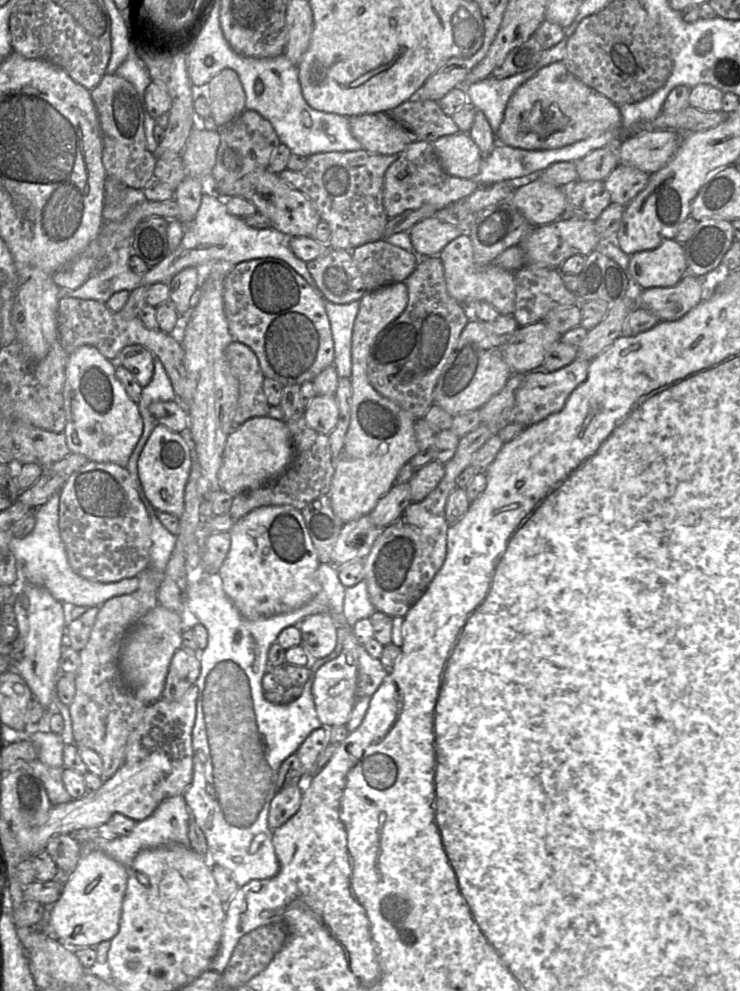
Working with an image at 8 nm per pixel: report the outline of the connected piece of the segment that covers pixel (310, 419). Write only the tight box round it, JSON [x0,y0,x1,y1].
[304,394,338,436]

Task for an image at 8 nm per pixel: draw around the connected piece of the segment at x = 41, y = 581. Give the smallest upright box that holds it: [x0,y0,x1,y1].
[9,492,139,608]

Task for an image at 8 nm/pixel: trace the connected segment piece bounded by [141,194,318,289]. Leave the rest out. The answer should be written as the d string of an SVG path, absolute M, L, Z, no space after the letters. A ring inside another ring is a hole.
M203 194L202 201L195 219L185 226L185 232L180 245L170 252L158 265L144 273L143 286L150 286L156 282L163 282L169 285L171 279L187 267L208 267L218 261L228 261L232 264L261 258L278 258L287 262L309 285L317 288L317 285L307 269L307 263L297 258L290 248L291 236L280 232L275 228L256 229L248 226L243 218L230 214L225 206L223 198Z

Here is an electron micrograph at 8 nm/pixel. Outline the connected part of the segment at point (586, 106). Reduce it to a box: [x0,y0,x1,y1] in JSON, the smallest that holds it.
[496,61,621,150]

